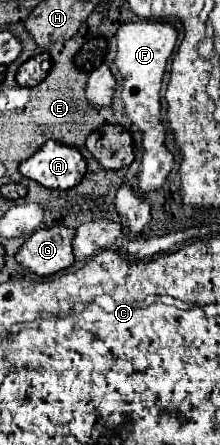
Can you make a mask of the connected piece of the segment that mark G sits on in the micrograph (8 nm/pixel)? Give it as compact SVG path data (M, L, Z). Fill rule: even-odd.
M66 226L36 230L16 252L16 262L38 276L50 276L72 266L72 238L74 230Z

